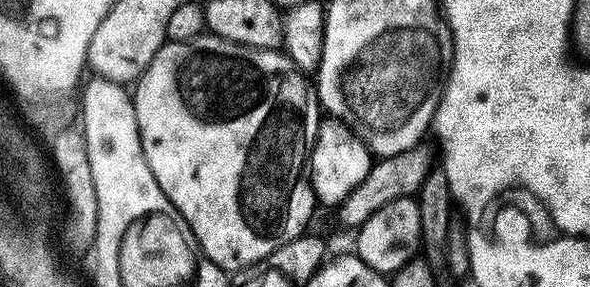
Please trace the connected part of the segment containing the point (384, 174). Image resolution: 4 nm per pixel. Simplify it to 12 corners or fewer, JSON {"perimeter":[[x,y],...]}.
{"perimeter":[[416,147],[372,162],[339,219],[358,229],[385,205],[414,196],[437,151]]}

